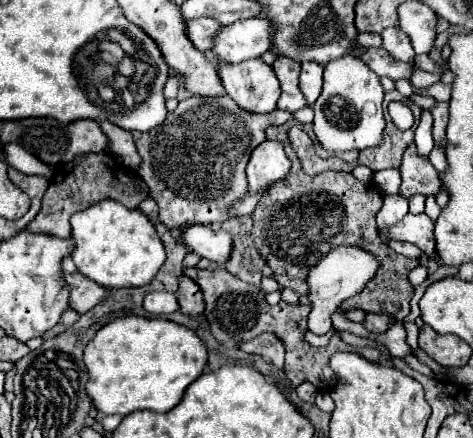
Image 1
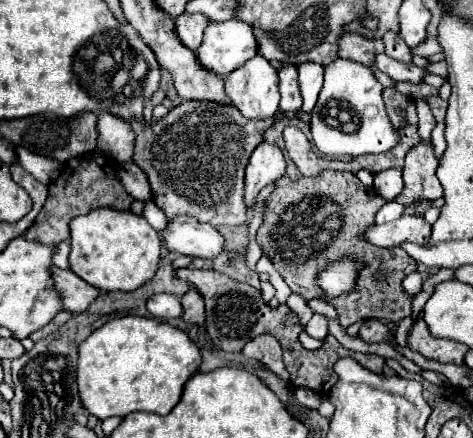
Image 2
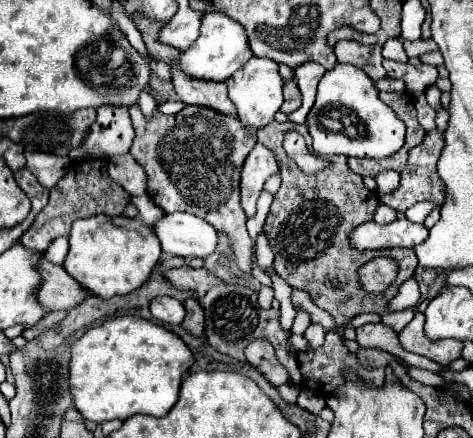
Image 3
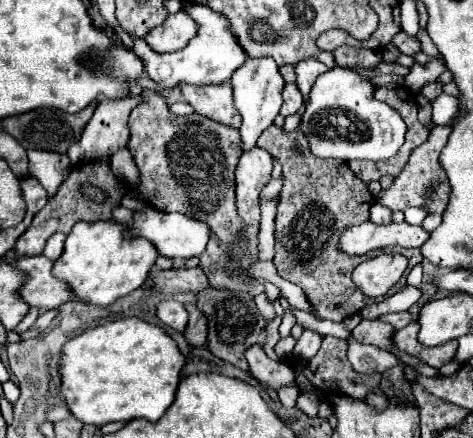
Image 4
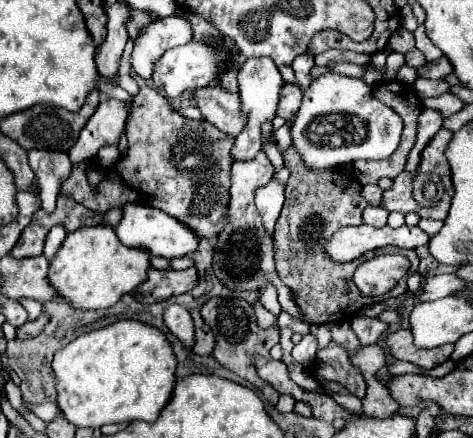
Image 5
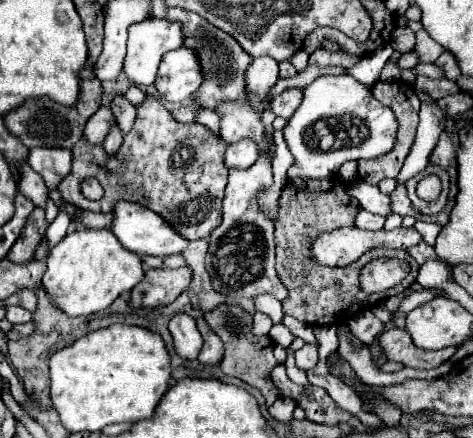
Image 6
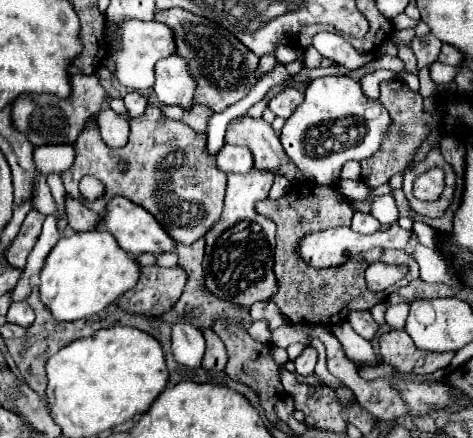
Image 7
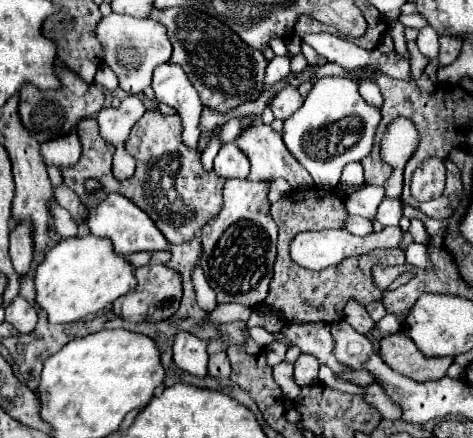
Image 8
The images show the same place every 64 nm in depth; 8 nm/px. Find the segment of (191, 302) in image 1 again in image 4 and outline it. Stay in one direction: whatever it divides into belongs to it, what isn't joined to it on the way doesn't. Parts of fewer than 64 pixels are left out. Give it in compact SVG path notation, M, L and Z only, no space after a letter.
M186 304L186 310L188 310L190 318L188 318L188 326L186 326L184 336L192 346L204 346L206 344L206 336L208 336L206 318L194 304Z

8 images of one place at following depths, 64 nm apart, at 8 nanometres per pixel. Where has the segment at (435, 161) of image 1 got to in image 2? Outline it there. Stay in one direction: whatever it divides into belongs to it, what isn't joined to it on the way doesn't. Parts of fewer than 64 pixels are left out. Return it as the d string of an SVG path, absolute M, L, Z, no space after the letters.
M436 124L434 132L432 132L432 144L434 144L434 154L436 160L442 158L444 150L446 150L446 140L444 140L444 124Z

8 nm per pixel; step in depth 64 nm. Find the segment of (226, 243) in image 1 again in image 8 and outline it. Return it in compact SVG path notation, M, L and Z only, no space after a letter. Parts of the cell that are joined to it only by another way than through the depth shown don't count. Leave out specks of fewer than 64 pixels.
M110 194L98 208L88 210L86 226L92 234L110 238L116 252L130 256L134 252L156 252L156 250L168 250L170 242L164 238L164 234L156 228L156 224L150 220L150 216L140 210L134 202L124 198L122 194Z

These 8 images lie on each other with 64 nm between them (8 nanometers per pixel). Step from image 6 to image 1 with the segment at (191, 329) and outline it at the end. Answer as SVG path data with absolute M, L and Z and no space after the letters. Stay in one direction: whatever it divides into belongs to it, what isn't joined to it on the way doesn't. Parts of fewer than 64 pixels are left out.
M150 292L144 298L144 310L152 316L164 316L178 310L178 300L172 292Z

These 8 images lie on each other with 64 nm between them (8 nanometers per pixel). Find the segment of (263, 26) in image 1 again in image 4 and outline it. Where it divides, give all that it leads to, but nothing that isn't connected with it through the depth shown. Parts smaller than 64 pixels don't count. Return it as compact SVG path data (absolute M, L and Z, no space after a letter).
M188 4L186 12L198 22L200 30L196 34L196 38L182 50L170 52L170 54L156 54L146 42L144 38L132 36L134 40L134 52L136 56L140 56L140 60L144 60L144 70L146 74L158 82L162 88L176 88L182 82L188 84L222 84L226 80L230 80L232 72L236 68L240 68L244 64L244 60L248 58L248 54L244 52L244 48L238 42L238 36L232 28L232 24L218 12L202 6L202 4Z

